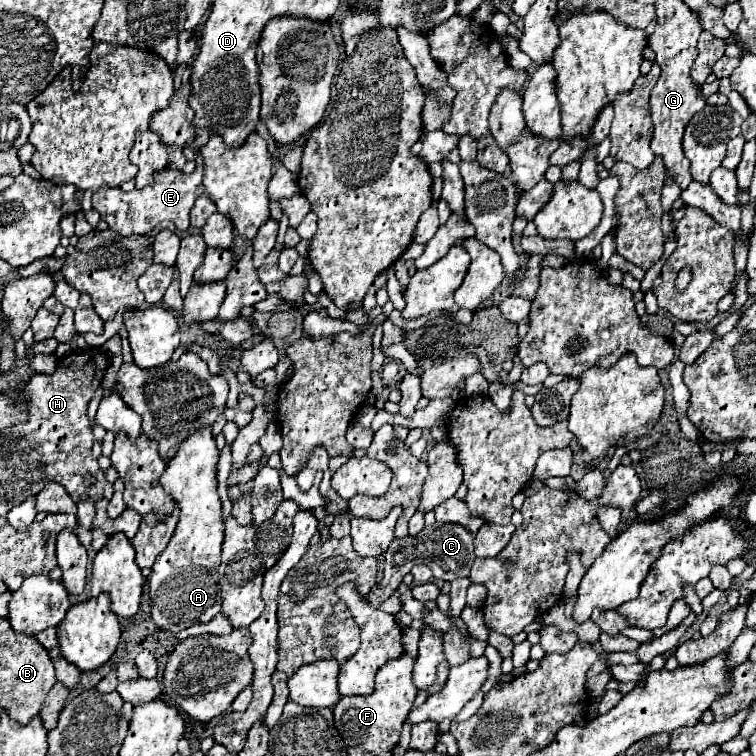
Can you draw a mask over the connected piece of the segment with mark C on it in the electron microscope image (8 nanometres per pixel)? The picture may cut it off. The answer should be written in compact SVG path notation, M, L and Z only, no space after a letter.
M434 522L432 526L426 526L420 534L416 536L406 536L406 538L394 538L386 550L386 560L382 566L382 580L378 582L378 586L374 586L370 590L370 594L364 596L364 600L374 606L380 608L384 604L386 598L390 598L398 586L402 584L402 578L410 572L410 568L414 564L424 562L426 566L430 566L434 570L434 578L436 580L444 580L444 582L452 582L456 578L468 578L470 576L470 568L474 562L474 544L472 544L472 534L460 526L460 524L440 524Z

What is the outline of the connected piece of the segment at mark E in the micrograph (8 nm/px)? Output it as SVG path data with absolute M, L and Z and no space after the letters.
M200 153L195 159L196 168L192 174L184 174L180 170L170 170L164 168L154 174L154 184L138 190L134 188L132 192L124 192L120 188L110 188L102 186L100 190L94 192L92 196L92 206L100 212L102 220L116 230L120 236L132 236L132 234L146 234L152 230L156 224L162 220L172 220L178 230L188 230L190 226L190 210L196 202L196 198L204 192L204 160Z

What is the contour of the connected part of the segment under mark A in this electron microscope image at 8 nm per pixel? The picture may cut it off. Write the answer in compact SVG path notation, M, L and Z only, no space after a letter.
M202 426L192 432L176 456L168 462L160 484L180 506L180 522L176 532L166 546L166 550L156 560L150 582L152 598L152 622L160 630L178 634L180 630L192 626L194 622L210 622L212 616L220 612L220 576L216 568L220 566L224 522L222 522L222 500L218 496L218 458L216 438L212 436L212 426Z

